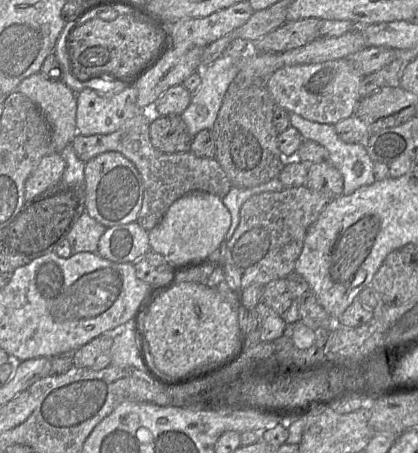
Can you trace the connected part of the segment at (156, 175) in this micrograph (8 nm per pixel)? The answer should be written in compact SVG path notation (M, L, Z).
M151 109L144 110L143 114L128 120L113 133L91 136L77 134L71 143L77 157L84 163L105 152L118 152L134 164L143 182L143 200L136 221L146 231L151 231L168 208L186 194L204 191L223 199L232 188L226 172L215 158L201 158L191 151L164 153L157 150L150 141L150 123Z

